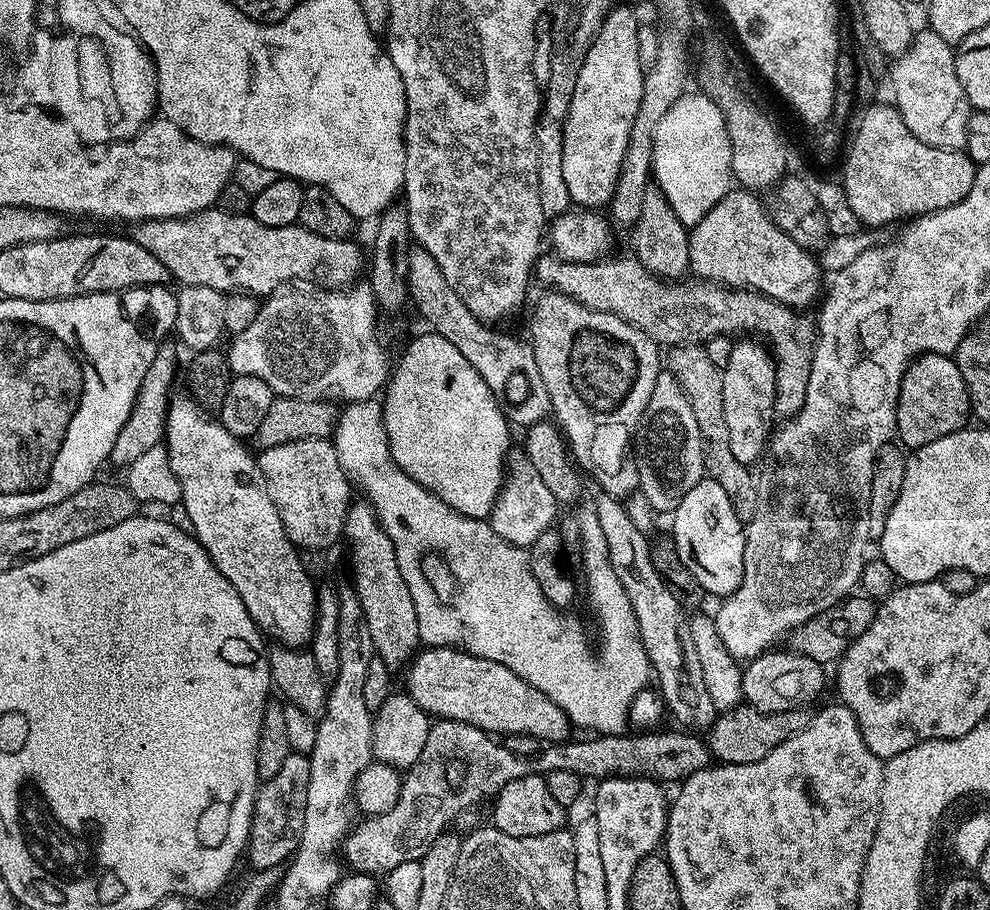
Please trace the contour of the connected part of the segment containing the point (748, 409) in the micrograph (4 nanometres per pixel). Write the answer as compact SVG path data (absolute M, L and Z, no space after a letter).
M740 338L733 343L732 353L730 354L730 362L726 362L726 366L722 369L724 377L722 378L722 407L726 414L726 427L730 433L730 450L734 453L734 458L742 464L749 466L755 465L759 461L760 457L764 454L764 448L768 445L770 439L770 433L773 431L774 413L776 410L776 361L769 349L765 347L763 343L759 344L756 340L742 340L746 338Z

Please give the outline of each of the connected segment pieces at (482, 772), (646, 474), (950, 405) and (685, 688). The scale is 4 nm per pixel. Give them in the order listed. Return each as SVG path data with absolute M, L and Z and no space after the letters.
M439 719L429 727L417 762L405 771L398 801L390 810L371 815L361 825L355 825L344 838L343 861L348 862L353 871L384 876L403 862L420 860L458 814L486 795L493 797L506 782L516 778L568 770L585 779L645 775L667 784L682 782L690 774L711 767L711 752L699 735L686 730L660 731L638 732L636 736L605 733L584 741L552 742L535 755L526 756L511 753L495 737L469 723Z
M664 370L654 382L654 394L642 414L639 424L636 425L634 437L634 459L638 478L640 479L639 491L646 494L650 506L658 514L671 514L676 507L686 498L690 490L698 481L705 479L704 471L704 443L698 434L698 422L694 422L694 410L690 410L690 402L682 394L682 386L678 386L678 378Z
M925 352L916 357L900 383L896 403L896 431L899 443L905 449L915 450L926 442L938 442L946 434L954 434L970 420L970 405L966 394L966 382L958 374L958 366L952 356Z
M597 491L594 503L598 522L602 525L602 535L610 549L610 566L618 574L618 582L626 591L634 610L636 629L640 641L647 652L649 667L658 676L658 690L670 716L674 716L679 727L692 732L704 732L716 720L716 710L712 698L705 687L700 663L692 642L690 621L685 607L666 586L658 570L652 565L652 545L645 533L639 532L630 522L627 507L617 497Z

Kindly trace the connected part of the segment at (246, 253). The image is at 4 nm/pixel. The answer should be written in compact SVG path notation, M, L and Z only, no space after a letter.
M213 206L204 212L195 212L192 216L183 216L182 218L162 218L161 220L141 220L130 228L130 239L138 242L138 246L142 246L145 250L150 250L150 254L154 254L158 258L158 262L162 262L162 266L166 266L169 277L173 281L180 280L181 285L193 284L194 286L210 286L214 290L231 294L234 292L248 292L257 298L267 298L279 291L282 286L288 286L291 280L309 280L309 285L319 286L324 290L344 290L349 286L357 283L356 275L360 272L360 267L365 267L366 256L360 253L360 248L355 244L355 239L335 240L334 238L322 238L318 234L314 234L310 230L301 228L299 223L290 226L262 226L262 222L258 222L251 214L240 215L238 213L226 213L223 209Z

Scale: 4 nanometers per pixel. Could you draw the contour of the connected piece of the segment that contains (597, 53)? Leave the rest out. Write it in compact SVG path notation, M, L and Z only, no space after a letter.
M617 6L602 22L600 33L594 38L594 42L590 46L590 50L586 54L586 62L582 62L582 74L578 74L578 86L574 86L574 98L570 102L570 110L564 122L564 141L562 142L562 174L566 178L566 186L570 190L570 198L573 205L579 206L584 210L600 210L609 203L615 190L615 183L618 182L619 170L622 166L622 160L626 154L627 143L630 142L630 130L634 126L634 118L637 117L639 103L642 101L643 80L645 76L645 65L640 63L640 55L638 54L638 30L640 24L636 16L628 8Z

